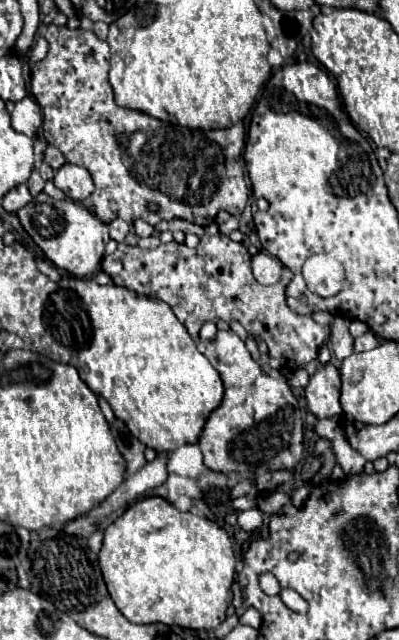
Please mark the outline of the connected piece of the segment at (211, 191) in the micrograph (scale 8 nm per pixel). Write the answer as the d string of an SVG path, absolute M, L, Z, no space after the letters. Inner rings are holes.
M50 24L46 28L46 40L48 40L48 54L46 58L42 58L40 62L36 62L34 66L34 72L32 72L32 94L38 102L38 106L42 108L42 128L44 128L44 136L46 140L56 146L62 156L66 158L66 162L72 162L72 164L78 164L82 168L86 168L94 180L94 186L96 190L90 194L90 198L86 200L86 204L92 208L92 212L102 218L102 222L112 222L116 218L132 224L134 220L144 220L148 222L150 226L154 226L156 222L160 220L172 220L172 218L182 218L182 220L188 220L188 222L194 222L194 224L200 224L200 226L208 226L210 222L214 222L216 214L220 210L228 210L230 214L240 214L246 206L246 200L248 200L248 194L246 194L246 182L244 182L244 176L242 176L242 170L240 170L240 152L242 152L242 146L244 146L244 126L238 122L230 128L224 128L224 130L192 130L192 128L184 128L184 126L178 126L178 124L170 124L170 122L158 122L154 124L154 118L150 118L148 114L144 112L136 112L136 110L126 110L122 108L116 98L114 98L114 92L112 92L112 86L108 82L108 56L110 56L110 50L108 50L108 44L100 38L96 38L94 32L90 30L82 30L82 28L68 28L68 26L56 26L56 24ZM148 204L156 204L158 206L158 212L150 212L146 206Z

